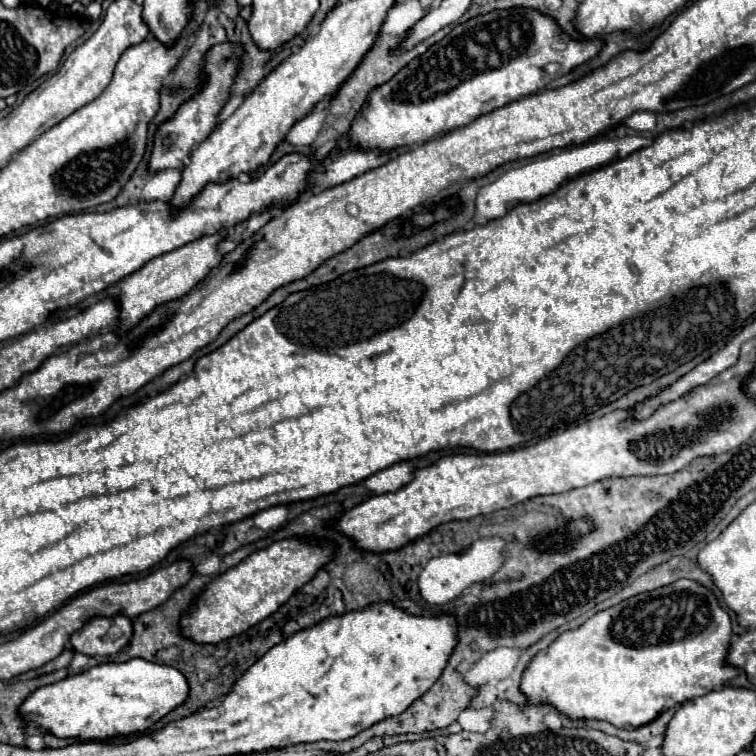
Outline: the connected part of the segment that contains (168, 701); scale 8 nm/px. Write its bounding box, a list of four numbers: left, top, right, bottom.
[19,659,189,741]

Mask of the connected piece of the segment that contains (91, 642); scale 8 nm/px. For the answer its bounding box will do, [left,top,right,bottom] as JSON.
[71,617,133,657]

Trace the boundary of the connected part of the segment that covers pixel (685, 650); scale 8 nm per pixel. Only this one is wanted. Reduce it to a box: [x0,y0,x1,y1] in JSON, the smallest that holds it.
[521,579,739,727]

